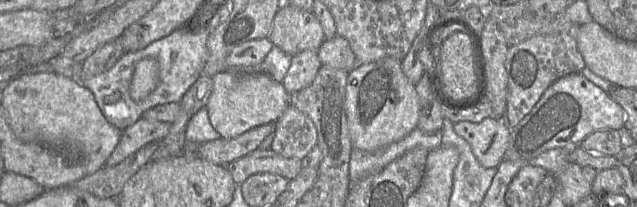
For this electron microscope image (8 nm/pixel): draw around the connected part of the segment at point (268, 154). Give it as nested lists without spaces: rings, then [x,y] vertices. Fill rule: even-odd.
[[[256,149],[229,163],[227,169],[236,185],[251,175],[269,172],[293,180],[302,169],[302,159],[287,158],[269,149]]]

